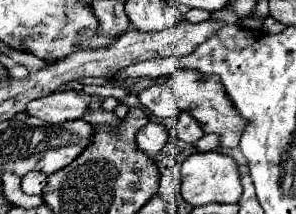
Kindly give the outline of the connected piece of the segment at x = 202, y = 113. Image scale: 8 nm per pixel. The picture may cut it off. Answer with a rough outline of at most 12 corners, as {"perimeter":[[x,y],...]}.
{"perimeter":[[177,68],[161,78],[119,78],[127,94],[171,82],[189,112],[221,148],[237,148],[247,120],[219,76]]}

